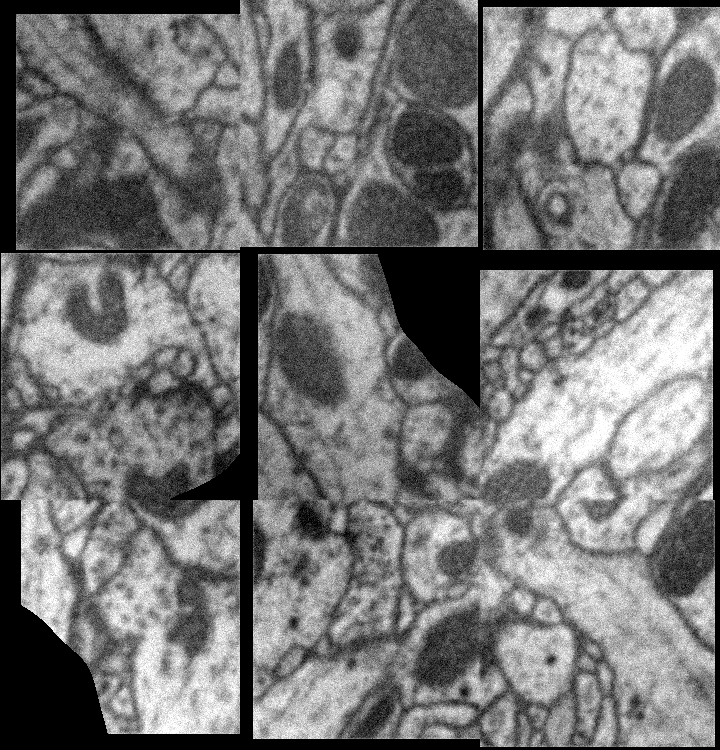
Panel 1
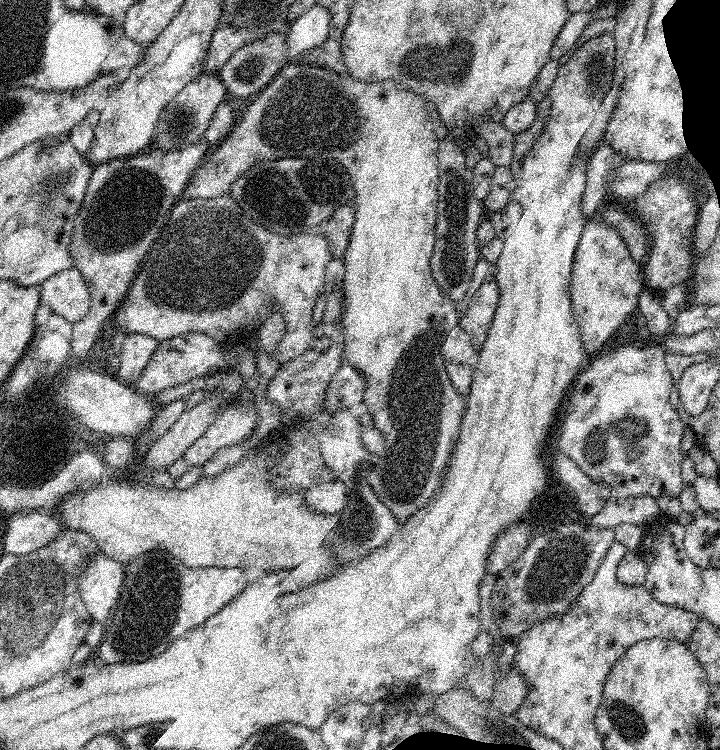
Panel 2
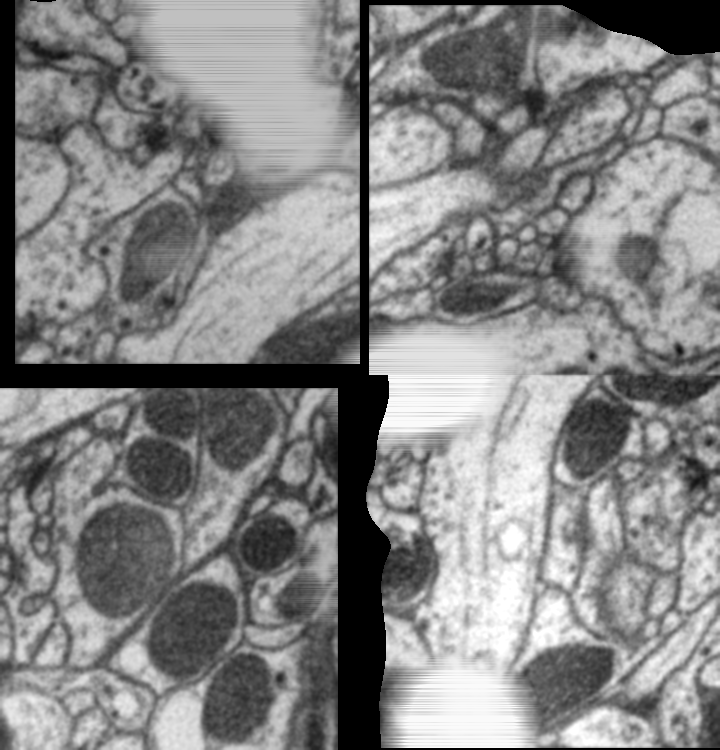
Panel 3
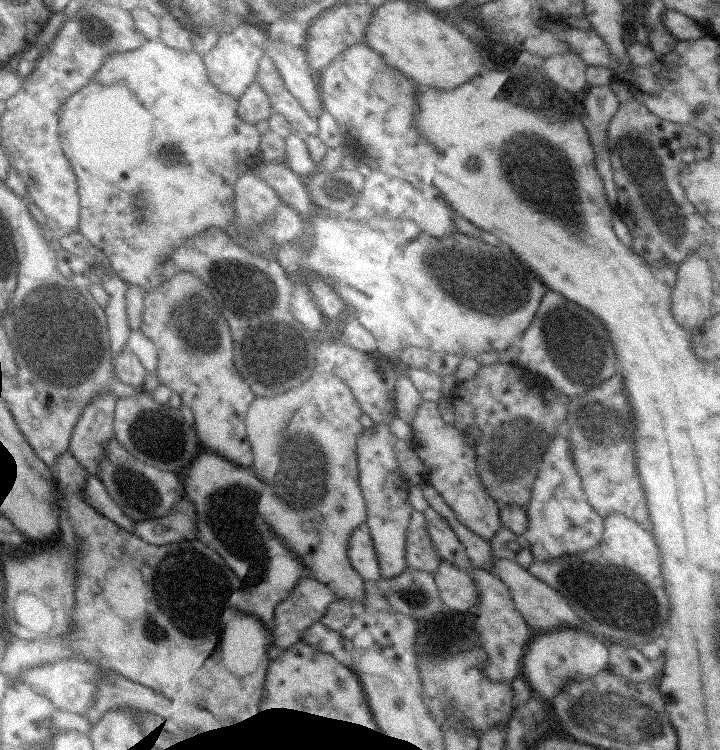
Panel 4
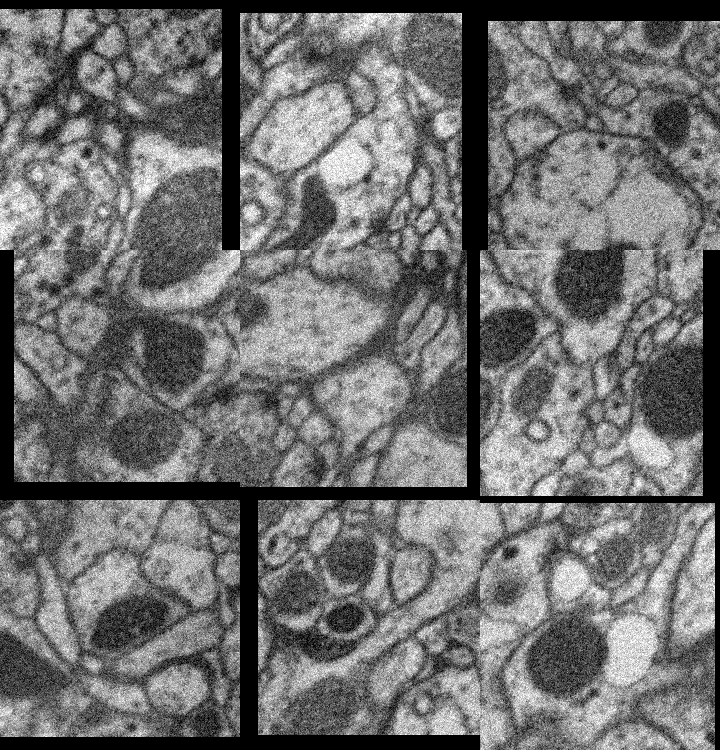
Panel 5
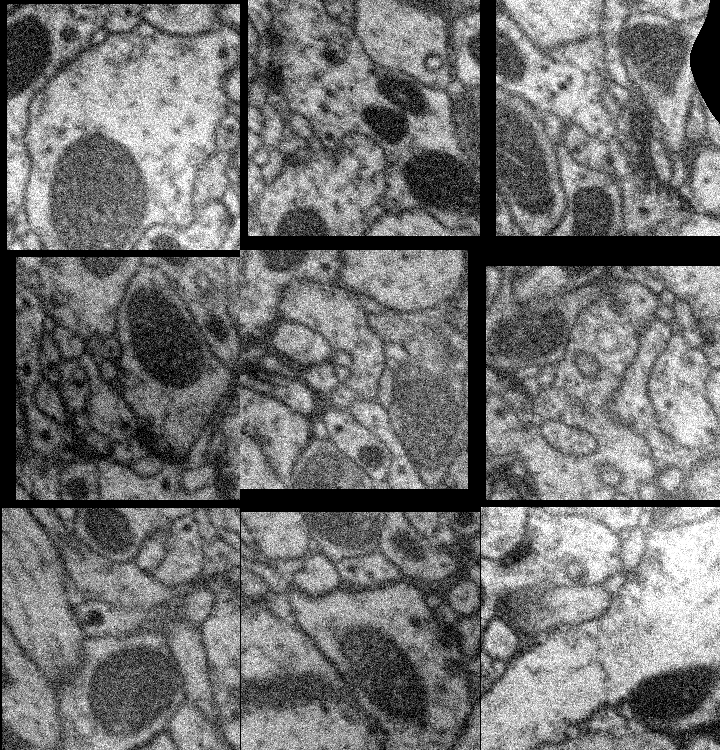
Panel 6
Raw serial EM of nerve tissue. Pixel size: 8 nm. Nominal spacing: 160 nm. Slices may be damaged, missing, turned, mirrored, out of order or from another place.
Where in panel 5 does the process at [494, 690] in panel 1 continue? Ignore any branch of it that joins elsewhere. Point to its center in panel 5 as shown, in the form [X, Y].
[412, 569]

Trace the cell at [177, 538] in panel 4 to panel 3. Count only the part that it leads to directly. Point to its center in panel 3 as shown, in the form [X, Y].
[269, 639]

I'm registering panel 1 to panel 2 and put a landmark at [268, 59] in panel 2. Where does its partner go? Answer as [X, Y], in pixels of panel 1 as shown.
[312, 218]

